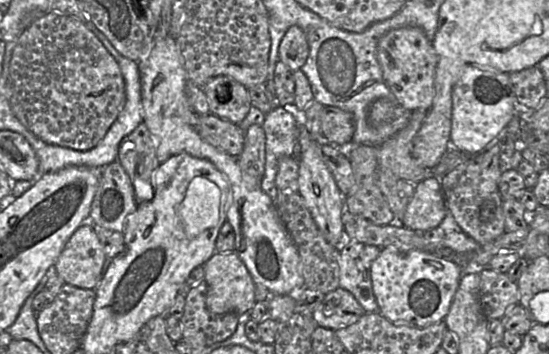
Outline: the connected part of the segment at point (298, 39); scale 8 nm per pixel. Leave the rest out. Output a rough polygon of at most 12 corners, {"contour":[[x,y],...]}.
{"contour":[[300,27],[280,42],[279,61],[294,72],[305,64],[309,46]]}

